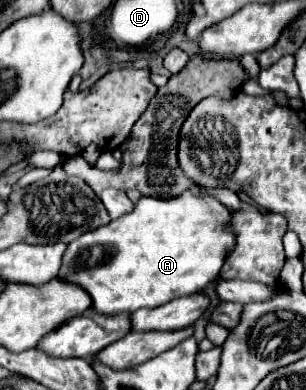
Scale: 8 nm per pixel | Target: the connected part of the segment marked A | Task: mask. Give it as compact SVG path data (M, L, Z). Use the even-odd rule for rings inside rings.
M188 191L184 193L184 197L176 197L176 201L156 201L152 197L142 197L132 213L110 221L108 225L86 231L84 235L68 243L56 279L80 285L92 297L92 309L100 315L120 315L132 313L140 307L160 307L172 299L198 293L202 287L218 279L226 253L234 245L234 235L226 231L226 223L228 209L218 199L208 195ZM94 245L104 247L104 259L94 267L76 265L80 253L92 249Z

